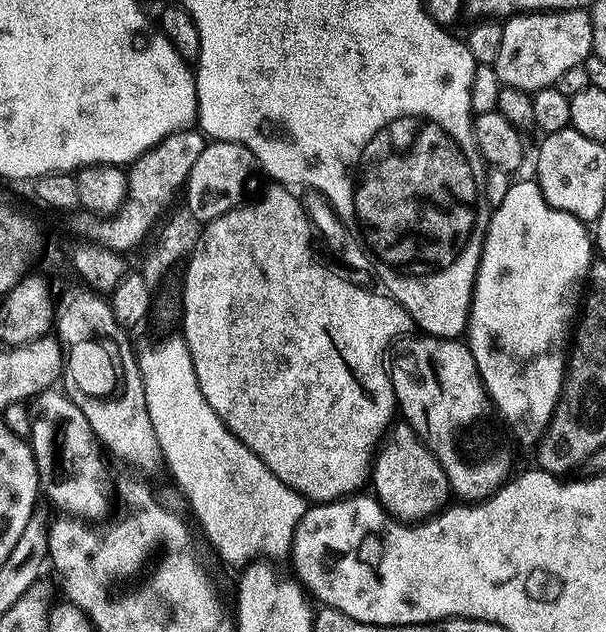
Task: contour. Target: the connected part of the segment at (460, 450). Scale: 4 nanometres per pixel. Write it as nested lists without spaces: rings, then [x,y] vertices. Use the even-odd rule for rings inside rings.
[[[423,334],[422,339],[410,339],[414,337],[402,337],[393,344],[392,351],[394,351],[398,356],[393,356],[392,362],[389,364],[388,370],[390,373],[390,379],[394,382],[394,398],[396,400],[397,410],[400,412],[401,418],[405,422],[410,424],[410,427],[416,434],[420,436],[423,444],[429,449],[430,454],[435,455],[440,461],[442,466],[441,474],[446,475],[446,479],[450,482],[450,487],[459,495],[459,500],[462,501],[481,501],[483,499],[489,499],[507,479],[511,478],[512,470],[510,471],[510,466],[514,463],[514,455],[510,452],[510,447],[508,444],[502,440],[502,435],[500,432],[494,428],[494,419],[490,416],[490,411],[492,413],[492,402],[489,393],[486,392],[486,386],[482,384],[482,378],[478,372],[478,366],[476,361],[472,357],[469,346],[461,338],[456,339],[436,339],[432,335]]]

